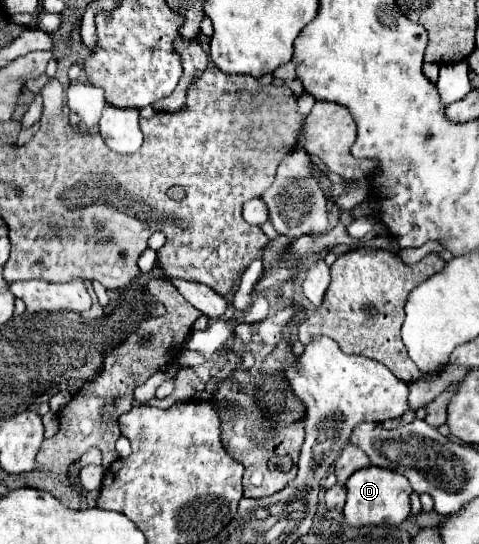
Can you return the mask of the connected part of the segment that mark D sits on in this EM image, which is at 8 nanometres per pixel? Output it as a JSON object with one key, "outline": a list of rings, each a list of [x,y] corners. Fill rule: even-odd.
{"outline":[[[367,466],[357,470],[347,480],[347,502],[343,508],[345,520],[351,526],[399,526],[409,516],[409,496],[413,488],[409,480],[393,470]]]}

